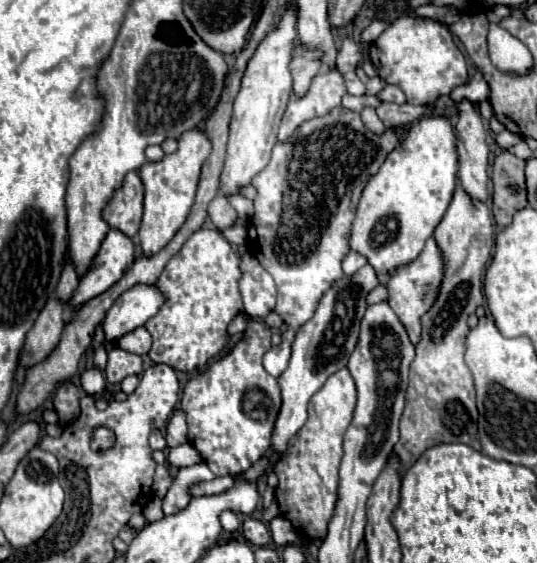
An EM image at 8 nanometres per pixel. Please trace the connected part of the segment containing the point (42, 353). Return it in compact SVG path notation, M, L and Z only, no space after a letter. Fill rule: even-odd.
M49 300L41 310L39 318L35 320L35 326L27 332L19 364L23 368L41 364L59 344L63 326L63 304L59 300Z

